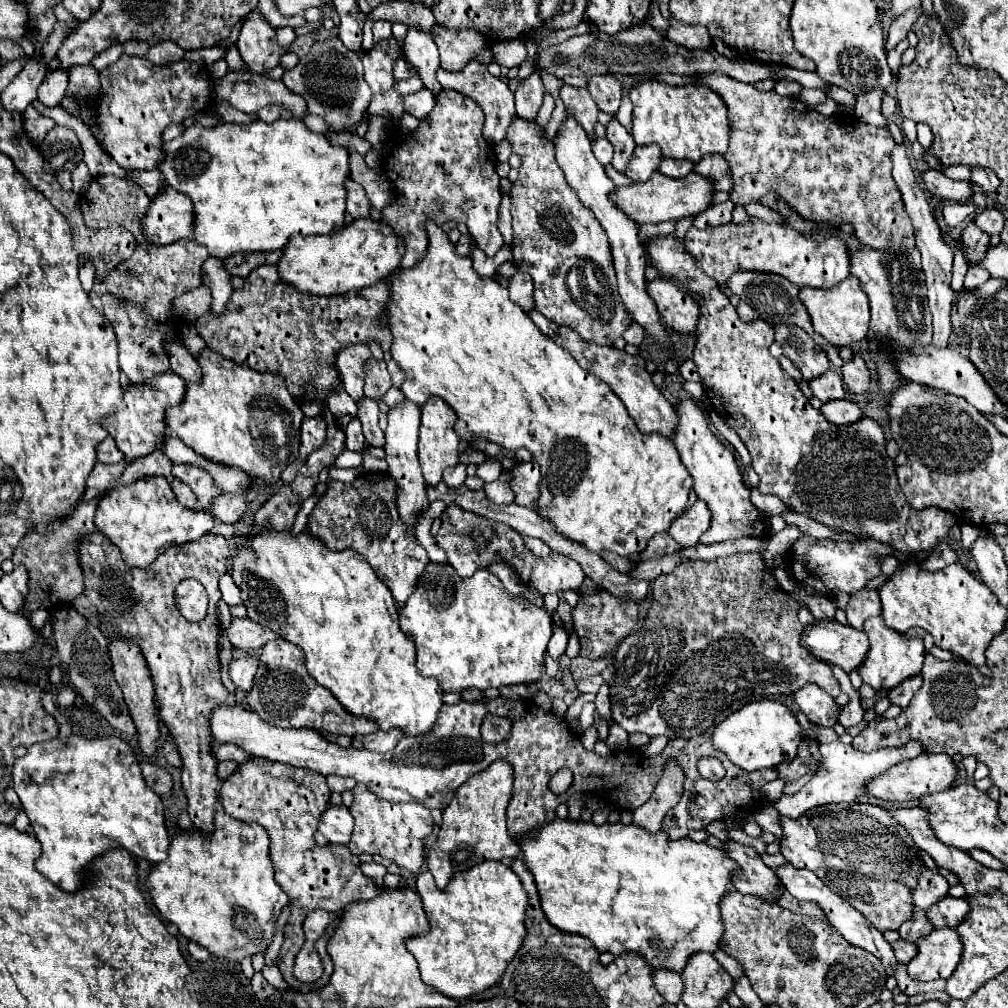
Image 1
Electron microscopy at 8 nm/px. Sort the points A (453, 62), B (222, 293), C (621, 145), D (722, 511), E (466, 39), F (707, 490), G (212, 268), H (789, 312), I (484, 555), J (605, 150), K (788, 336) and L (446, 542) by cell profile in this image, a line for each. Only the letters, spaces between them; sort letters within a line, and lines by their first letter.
A E
B G
C
D F
H
I L
J
K

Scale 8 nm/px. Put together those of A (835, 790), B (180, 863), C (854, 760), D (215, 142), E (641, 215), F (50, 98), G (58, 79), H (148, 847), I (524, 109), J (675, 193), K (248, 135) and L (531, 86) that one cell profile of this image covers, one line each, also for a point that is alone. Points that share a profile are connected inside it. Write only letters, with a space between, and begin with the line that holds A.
A C
B
D K
E J
F G
H
I L

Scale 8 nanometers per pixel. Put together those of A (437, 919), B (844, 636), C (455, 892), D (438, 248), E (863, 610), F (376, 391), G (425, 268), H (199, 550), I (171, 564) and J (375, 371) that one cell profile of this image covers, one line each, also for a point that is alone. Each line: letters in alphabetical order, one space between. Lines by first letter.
A C
B
D G
E
F J
H I

